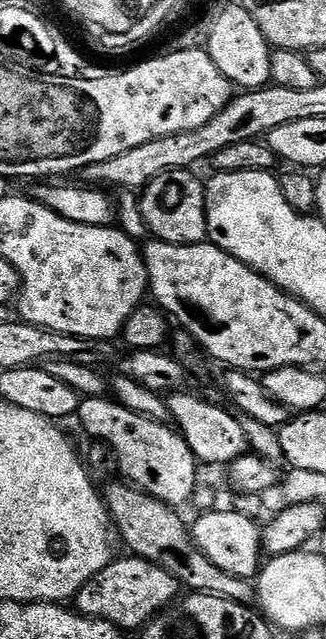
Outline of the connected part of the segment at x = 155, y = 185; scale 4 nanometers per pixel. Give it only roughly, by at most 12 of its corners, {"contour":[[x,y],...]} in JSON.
{"contour":[[191,169],[154,176],[139,195],[162,242],[208,238],[206,186]]}

